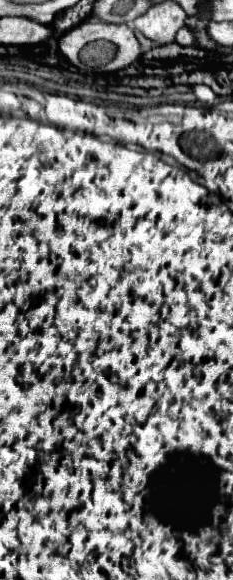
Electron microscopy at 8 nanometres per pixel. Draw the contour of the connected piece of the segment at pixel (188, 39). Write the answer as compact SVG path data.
M185 25L185 27L181 27L181 31L177 33L175 43L179 43L179 45L195 45L195 43L197 43L197 37L195 37L193 29Z

